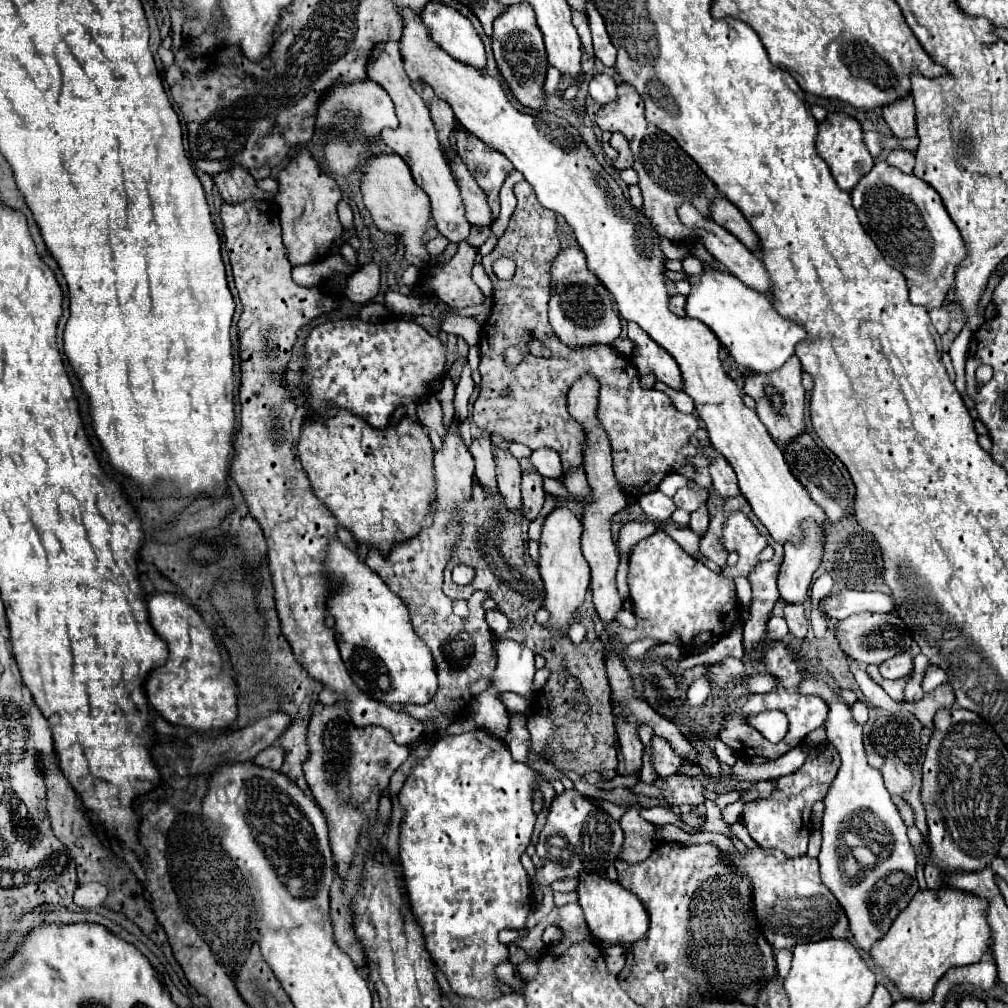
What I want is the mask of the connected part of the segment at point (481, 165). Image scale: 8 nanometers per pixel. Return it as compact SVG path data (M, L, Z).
M458 129L456 153L460 155L468 171L474 175L476 183L484 189L492 213L494 217L498 217L500 211L498 189L512 171L512 163L502 153L498 153L496 149L492 149L490 145L486 145L484 141L480 141L478 137L470 135L464 129Z

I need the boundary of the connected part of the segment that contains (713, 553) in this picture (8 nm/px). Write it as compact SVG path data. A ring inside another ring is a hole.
M710 489L710 495L712 495L712 499L714 499L716 511L714 511L712 517L710 517L708 533L700 539L700 553L702 553L704 557L708 557L710 561L714 561L716 565L722 567L722 565L726 563L726 557L728 557L728 551L722 547L722 527L724 527L724 519L726 519L726 515L728 515L728 511L734 509L734 511L746 513L746 517L750 517L750 519L756 523L756 527L760 529L760 533L764 533L766 529L762 529L762 525L758 523L758 519L752 517L752 509L750 509L748 501L746 501L742 495L732 497L732 499L720 499L714 489Z

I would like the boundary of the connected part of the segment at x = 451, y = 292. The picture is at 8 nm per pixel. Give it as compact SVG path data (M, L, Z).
M458 245L458 253L442 267L436 269L430 279L432 293L448 303L450 307L470 307L484 301L482 291L472 281L472 265L476 259L476 249L470 245Z

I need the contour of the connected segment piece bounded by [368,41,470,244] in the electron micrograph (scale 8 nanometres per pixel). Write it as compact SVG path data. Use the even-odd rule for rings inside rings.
M388 41L379 43L374 47L370 59L368 59L368 77L374 79L376 83L380 83L394 107L396 107L396 115L400 121L398 129L384 129L382 131L382 141L394 149L394 153L398 153L406 165L412 171L412 177L416 181L416 185L430 197L432 203L432 219L436 221L436 229L448 237L448 240L453 243L466 241L468 231L470 231L470 223L464 217L464 203L460 197L460 189L456 179L452 177L452 171L448 167L448 161L442 153L442 147L436 139L436 131L430 119L430 111L426 107L426 103L422 101L422 97L414 91L412 81L406 75L404 69L404 59L400 53L400 43L398 41Z

